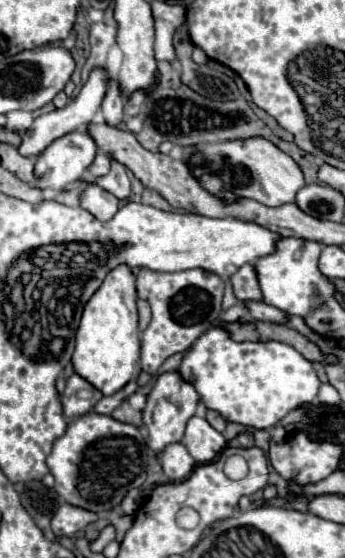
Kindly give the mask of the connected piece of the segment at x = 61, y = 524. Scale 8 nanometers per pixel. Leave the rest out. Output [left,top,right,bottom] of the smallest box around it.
[51,504,97,538]

